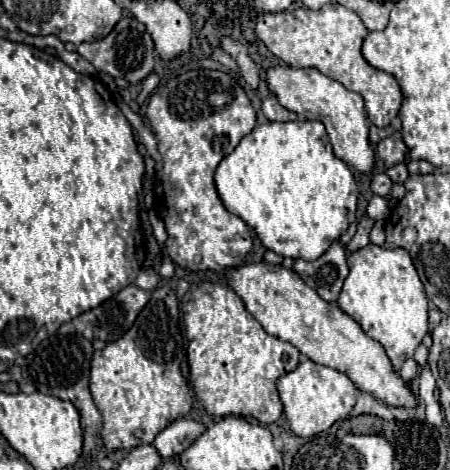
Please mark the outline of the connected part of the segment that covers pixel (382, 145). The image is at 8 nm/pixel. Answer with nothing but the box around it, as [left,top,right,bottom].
[376,137,406,167]

